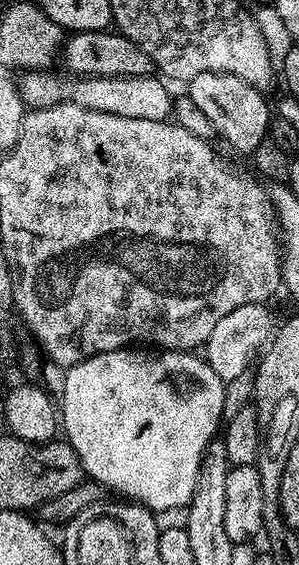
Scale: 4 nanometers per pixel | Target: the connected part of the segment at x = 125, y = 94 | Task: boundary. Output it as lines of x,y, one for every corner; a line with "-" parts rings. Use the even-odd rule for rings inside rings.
28,71
19,78
18,84
20,94
24,97
25,106
33,109
45,109
46,107
54,107
71,102
74,98
75,104
86,107
90,111
102,111
110,115
122,115
122,119
154,119
155,121
167,121
173,116
174,93
171,93
165,82
159,76
147,77
93,77
81,76
75,85
72,81
63,81
60,77
55,77
54,74
48,73
52,71

